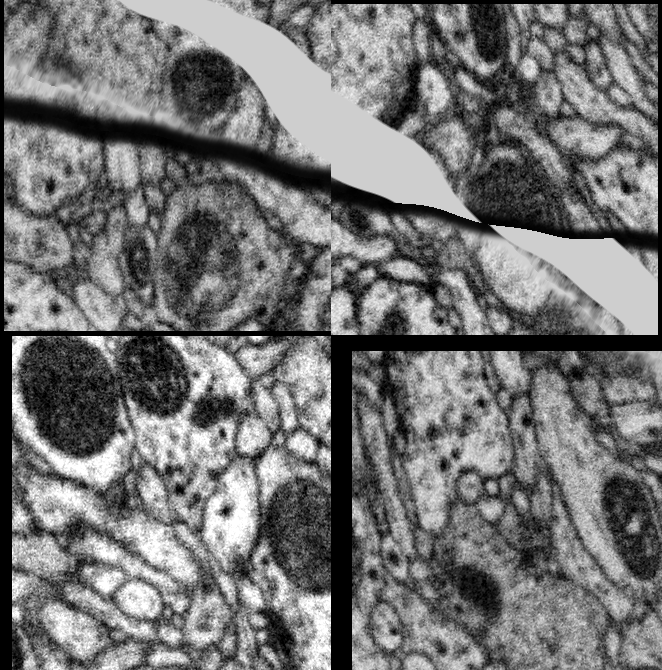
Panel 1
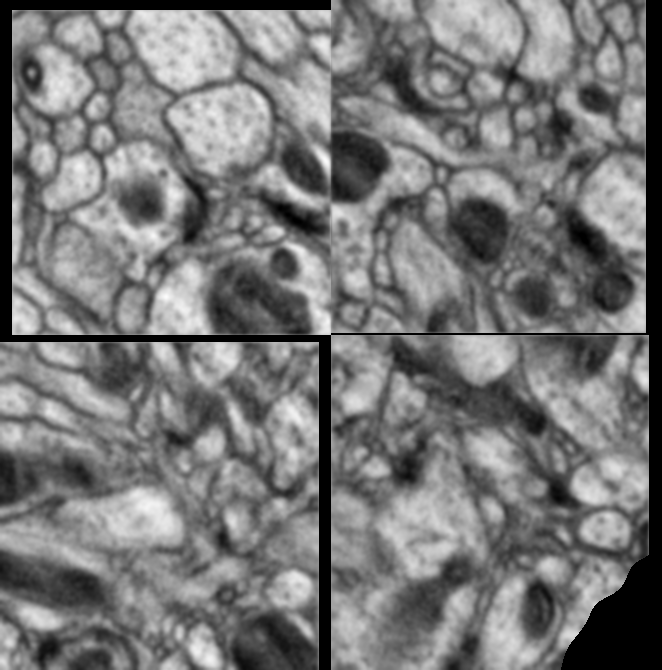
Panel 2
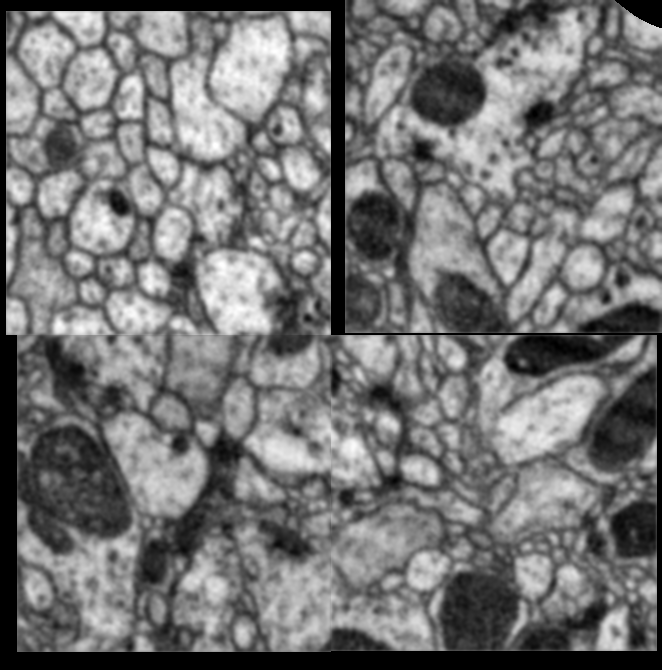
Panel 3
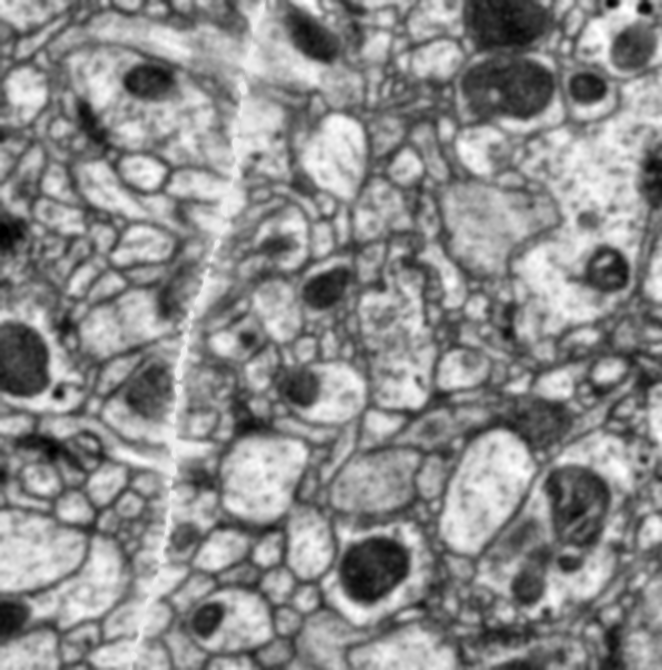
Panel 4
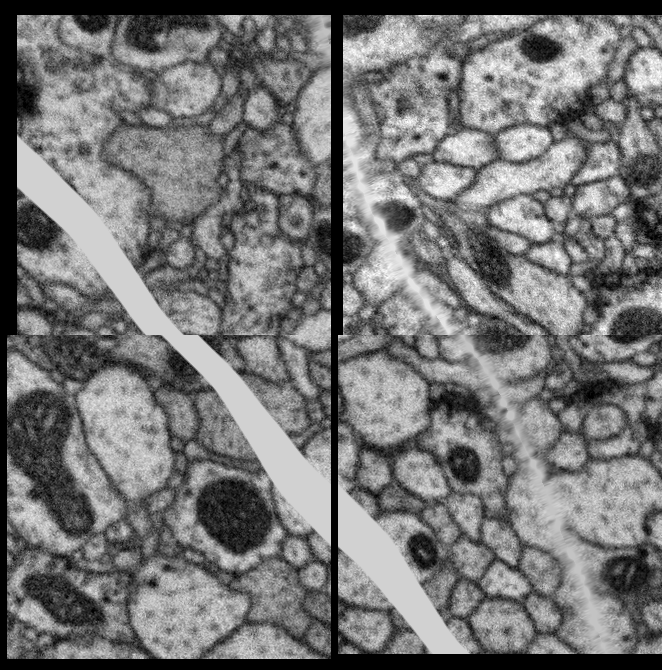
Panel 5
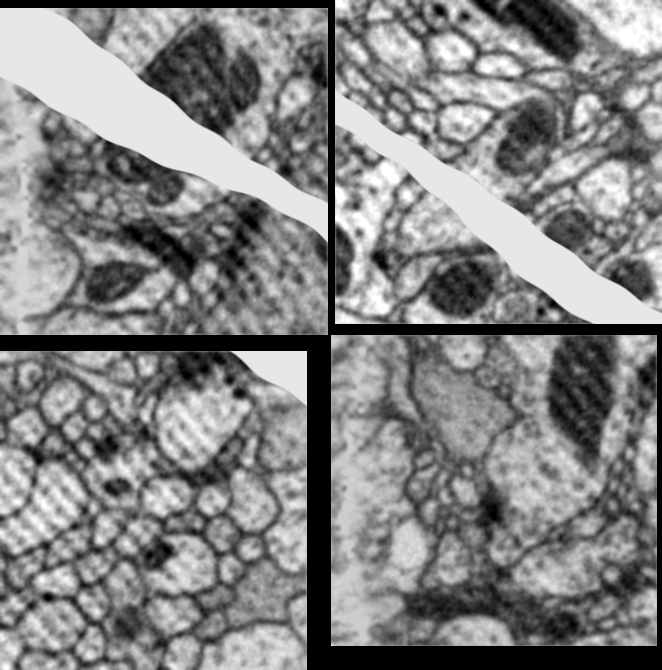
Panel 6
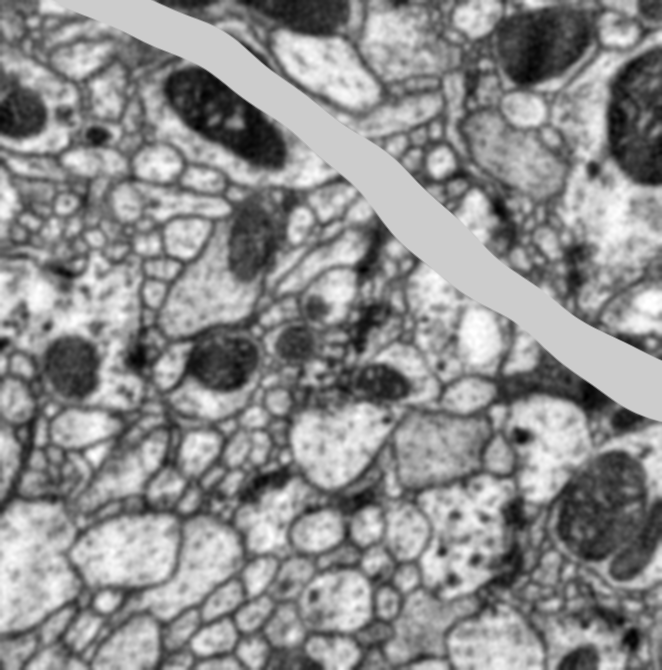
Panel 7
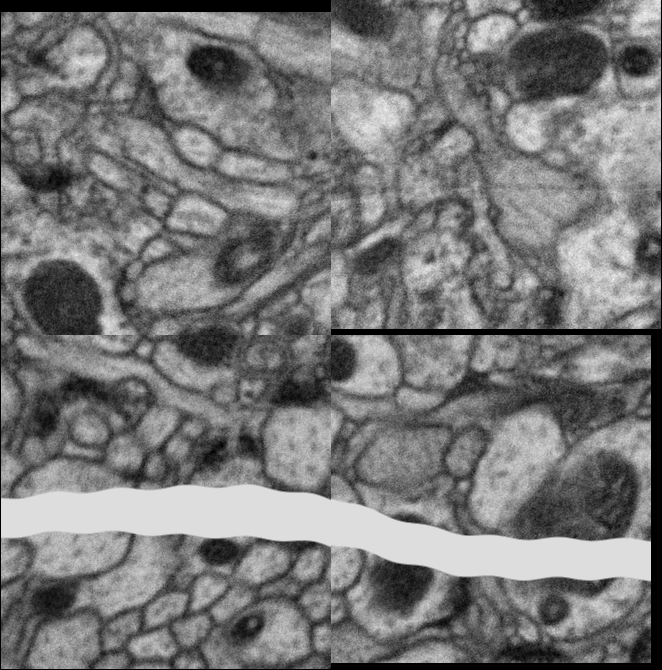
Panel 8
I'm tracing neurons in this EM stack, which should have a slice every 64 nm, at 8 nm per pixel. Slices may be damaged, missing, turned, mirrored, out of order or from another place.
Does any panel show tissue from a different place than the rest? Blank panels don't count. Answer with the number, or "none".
1

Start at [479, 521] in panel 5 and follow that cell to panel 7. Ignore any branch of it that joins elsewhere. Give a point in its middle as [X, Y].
[258, 574]

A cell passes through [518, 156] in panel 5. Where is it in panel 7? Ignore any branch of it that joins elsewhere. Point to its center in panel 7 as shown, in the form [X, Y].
[155, 163]

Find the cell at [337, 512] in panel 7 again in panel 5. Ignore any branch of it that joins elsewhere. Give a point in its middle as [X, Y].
[419, 471]

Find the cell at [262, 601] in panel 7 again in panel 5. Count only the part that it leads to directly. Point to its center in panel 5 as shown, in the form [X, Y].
[472, 560]

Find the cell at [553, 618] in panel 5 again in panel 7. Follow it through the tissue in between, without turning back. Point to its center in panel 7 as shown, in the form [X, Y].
[174, 665]

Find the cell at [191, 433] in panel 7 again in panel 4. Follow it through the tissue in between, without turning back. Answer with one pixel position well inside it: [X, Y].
[102, 486]

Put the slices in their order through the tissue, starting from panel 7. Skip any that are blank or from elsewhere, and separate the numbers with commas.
7, 3, 6, 2, 8, 4, 5

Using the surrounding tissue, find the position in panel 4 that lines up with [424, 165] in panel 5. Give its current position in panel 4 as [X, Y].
[248, 189]

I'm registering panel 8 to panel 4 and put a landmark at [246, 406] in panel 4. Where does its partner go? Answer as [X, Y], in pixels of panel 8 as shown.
[293, 381]

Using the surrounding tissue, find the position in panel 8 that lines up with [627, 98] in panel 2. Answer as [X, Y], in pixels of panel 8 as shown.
[244, 570]

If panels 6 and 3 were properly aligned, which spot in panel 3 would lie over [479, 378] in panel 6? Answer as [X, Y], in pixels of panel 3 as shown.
[393, 577]

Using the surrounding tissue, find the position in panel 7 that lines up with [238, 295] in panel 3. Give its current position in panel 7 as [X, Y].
[341, 445]

